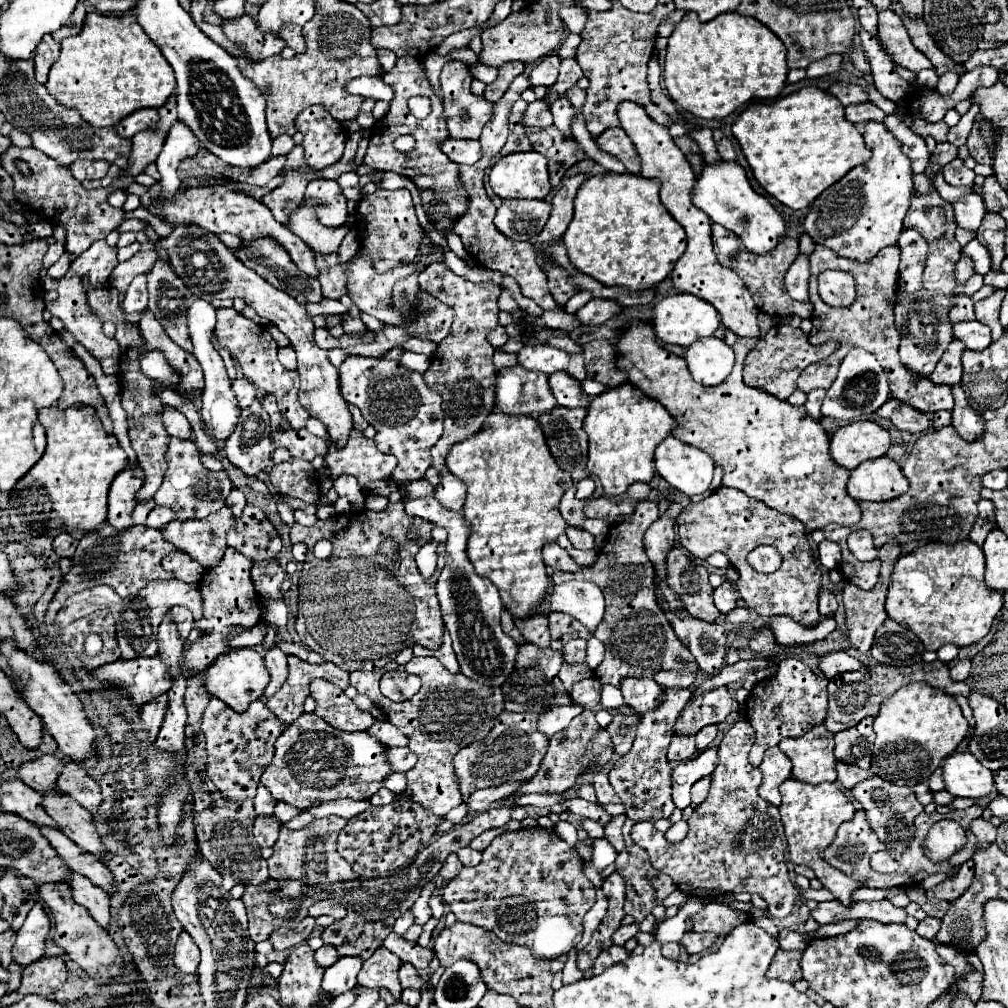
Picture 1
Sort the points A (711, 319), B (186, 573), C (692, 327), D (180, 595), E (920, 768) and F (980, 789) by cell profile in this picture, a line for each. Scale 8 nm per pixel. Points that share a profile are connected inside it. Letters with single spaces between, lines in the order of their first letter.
A C
B
D
E
F

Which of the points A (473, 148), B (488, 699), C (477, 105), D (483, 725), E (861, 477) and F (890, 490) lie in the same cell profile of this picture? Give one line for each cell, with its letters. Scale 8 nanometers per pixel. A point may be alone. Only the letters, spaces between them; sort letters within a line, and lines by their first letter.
A
B D
C
E F

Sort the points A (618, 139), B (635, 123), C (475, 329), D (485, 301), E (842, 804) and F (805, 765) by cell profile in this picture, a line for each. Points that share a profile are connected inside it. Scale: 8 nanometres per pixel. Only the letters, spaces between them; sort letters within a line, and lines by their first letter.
A
B
C D
E
F

